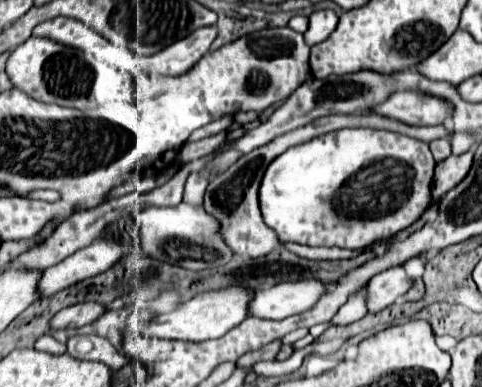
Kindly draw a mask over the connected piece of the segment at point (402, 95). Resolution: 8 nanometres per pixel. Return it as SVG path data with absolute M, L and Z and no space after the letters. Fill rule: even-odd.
M394 92L388 100L376 104L370 112L410 126L444 124L452 114L452 110L446 106L444 100L416 92Z

